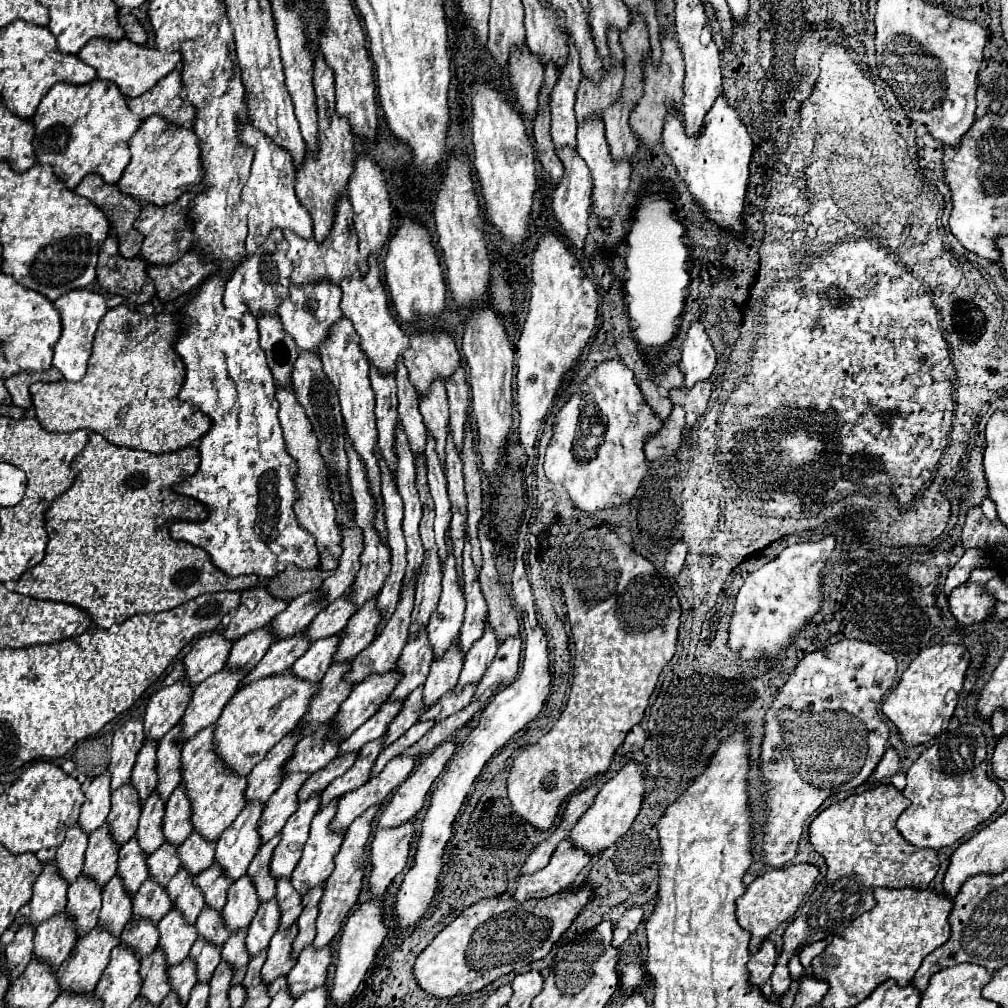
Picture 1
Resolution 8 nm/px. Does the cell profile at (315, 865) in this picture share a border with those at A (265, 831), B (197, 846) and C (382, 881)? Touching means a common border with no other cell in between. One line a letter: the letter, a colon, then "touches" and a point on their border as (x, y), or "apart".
A: apart
B: apart
C: apart

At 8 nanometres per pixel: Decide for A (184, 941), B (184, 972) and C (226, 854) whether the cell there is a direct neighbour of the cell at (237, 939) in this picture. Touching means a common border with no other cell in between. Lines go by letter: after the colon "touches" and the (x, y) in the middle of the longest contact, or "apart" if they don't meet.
A: apart
B: apart
C: apart

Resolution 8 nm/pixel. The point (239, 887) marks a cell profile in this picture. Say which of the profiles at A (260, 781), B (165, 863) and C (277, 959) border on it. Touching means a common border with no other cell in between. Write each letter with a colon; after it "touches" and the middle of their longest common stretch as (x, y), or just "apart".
A: apart
B: apart
C: apart

